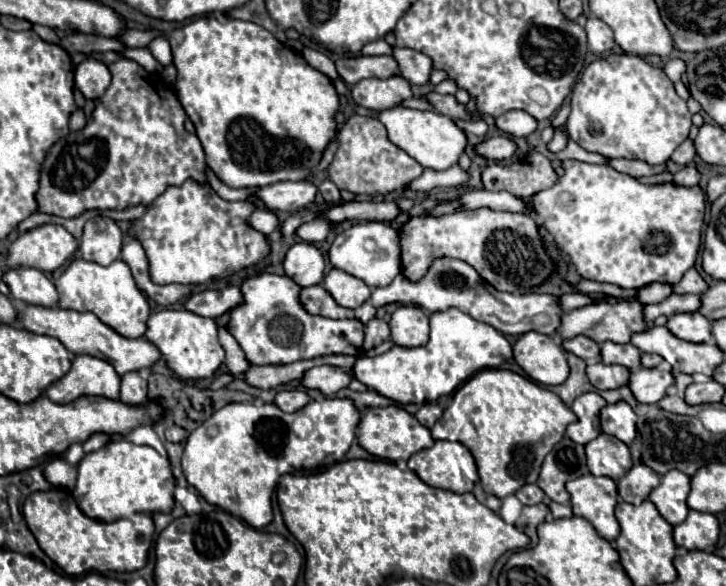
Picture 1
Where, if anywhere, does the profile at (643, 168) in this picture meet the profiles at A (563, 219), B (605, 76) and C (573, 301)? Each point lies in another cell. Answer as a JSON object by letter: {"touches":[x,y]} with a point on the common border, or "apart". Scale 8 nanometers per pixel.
{"A":{"touches":[623,172]},"B":{"touches":[638,159]},"C":"apart"}

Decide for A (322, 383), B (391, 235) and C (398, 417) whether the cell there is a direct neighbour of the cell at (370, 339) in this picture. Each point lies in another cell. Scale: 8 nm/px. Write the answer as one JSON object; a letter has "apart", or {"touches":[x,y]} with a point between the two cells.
{"A":"apart","B":"apart","C":"apart"}

